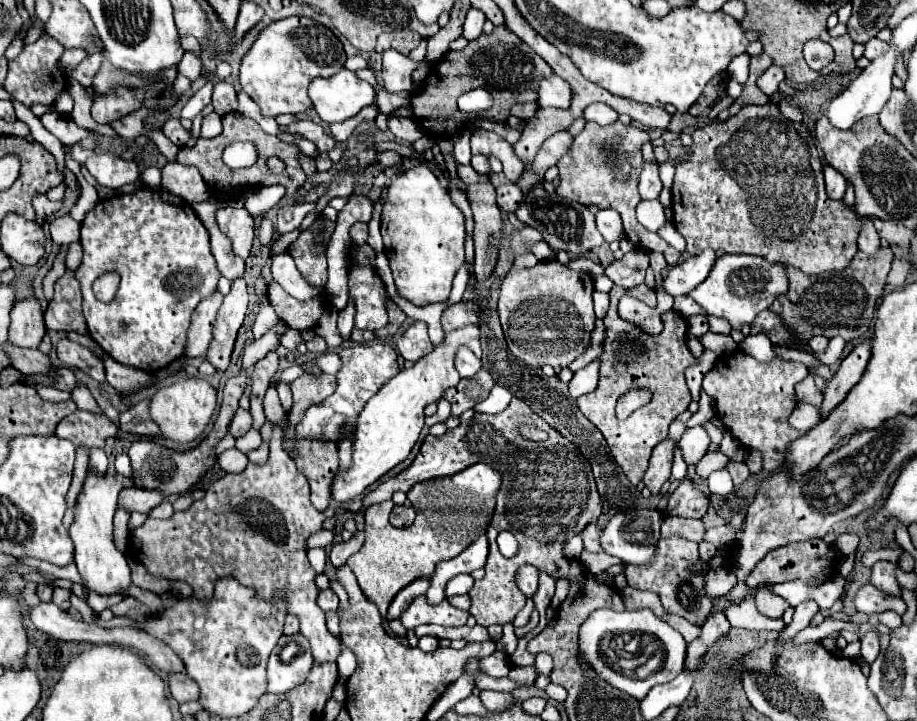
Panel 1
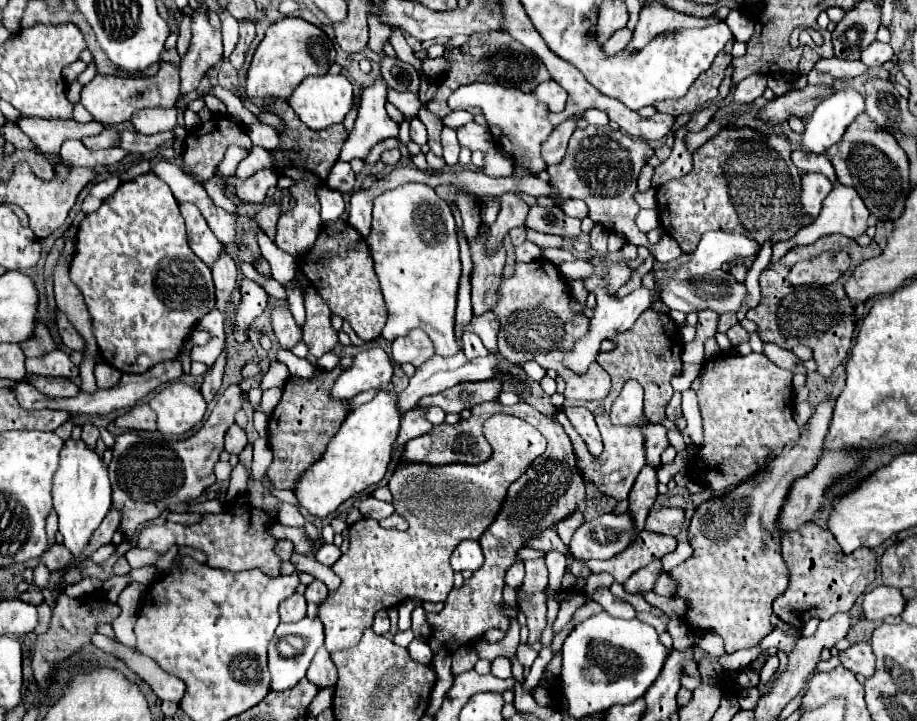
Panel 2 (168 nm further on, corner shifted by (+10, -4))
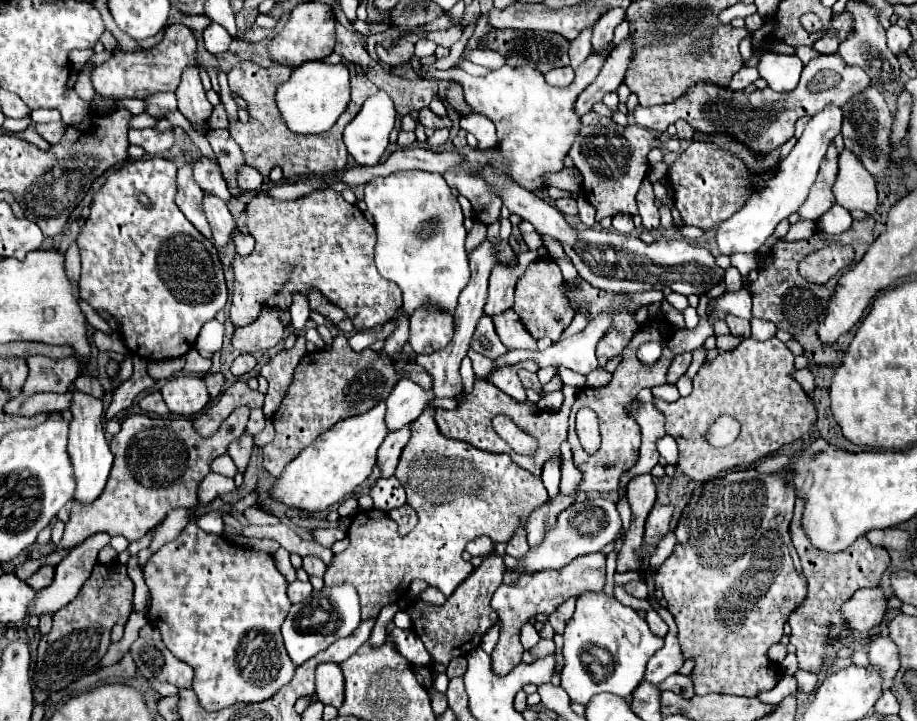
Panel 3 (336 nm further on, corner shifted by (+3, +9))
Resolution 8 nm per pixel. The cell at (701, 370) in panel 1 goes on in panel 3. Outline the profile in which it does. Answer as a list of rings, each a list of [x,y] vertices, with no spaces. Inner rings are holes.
[[[729,267],[725,271],[725,285],[727,285],[727,291],[741,289],[741,273],[735,267]]]

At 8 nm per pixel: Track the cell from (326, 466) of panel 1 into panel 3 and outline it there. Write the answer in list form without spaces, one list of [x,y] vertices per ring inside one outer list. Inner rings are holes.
[[[343,333],[333,341],[331,349],[317,349],[313,353],[307,353],[295,369],[295,379],[289,387],[287,397],[273,415],[275,439],[263,447],[263,467],[273,477],[279,477],[285,465],[293,461],[299,451],[311,445],[323,431],[331,429],[341,419],[363,415],[379,401],[385,401],[403,377],[423,385],[425,389],[431,389],[429,373],[399,373],[395,369],[395,361],[387,355],[381,355],[379,351],[353,351]]]

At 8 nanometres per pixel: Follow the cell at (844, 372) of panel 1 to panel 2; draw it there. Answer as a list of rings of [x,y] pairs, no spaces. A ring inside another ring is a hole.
[[[834,396],[822,400],[802,428],[798,442],[788,444],[776,460],[732,492],[704,502],[690,522],[688,534],[694,554],[670,574],[678,584],[676,594],[690,604],[688,626],[694,632],[718,632],[724,638],[726,652],[756,646],[772,630],[772,600],[788,586],[788,568],[780,556],[780,534],[776,532],[776,512],[780,512],[780,504],[788,494],[788,484],[812,470],[820,458],[834,402]]]

